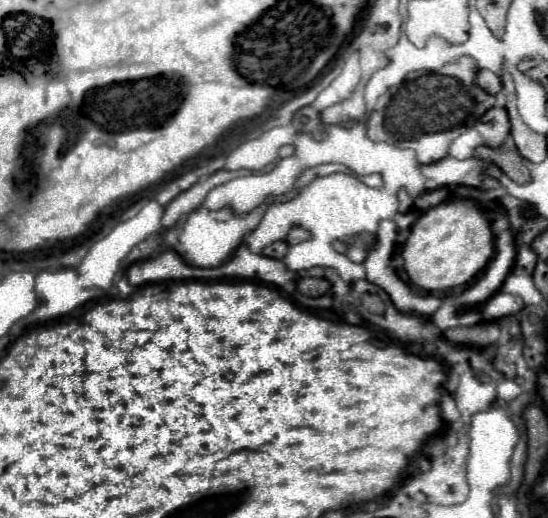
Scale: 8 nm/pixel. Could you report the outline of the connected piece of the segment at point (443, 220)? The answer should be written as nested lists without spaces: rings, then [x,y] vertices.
[[[448,199],[428,209],[412,227],[412,233],[404,245],[402,259],[404,271],[416,287],[438,293],[460,285],[466,285],[482,271],[494,255],[490,223],[484,219],[480,209],[466,199]]]

